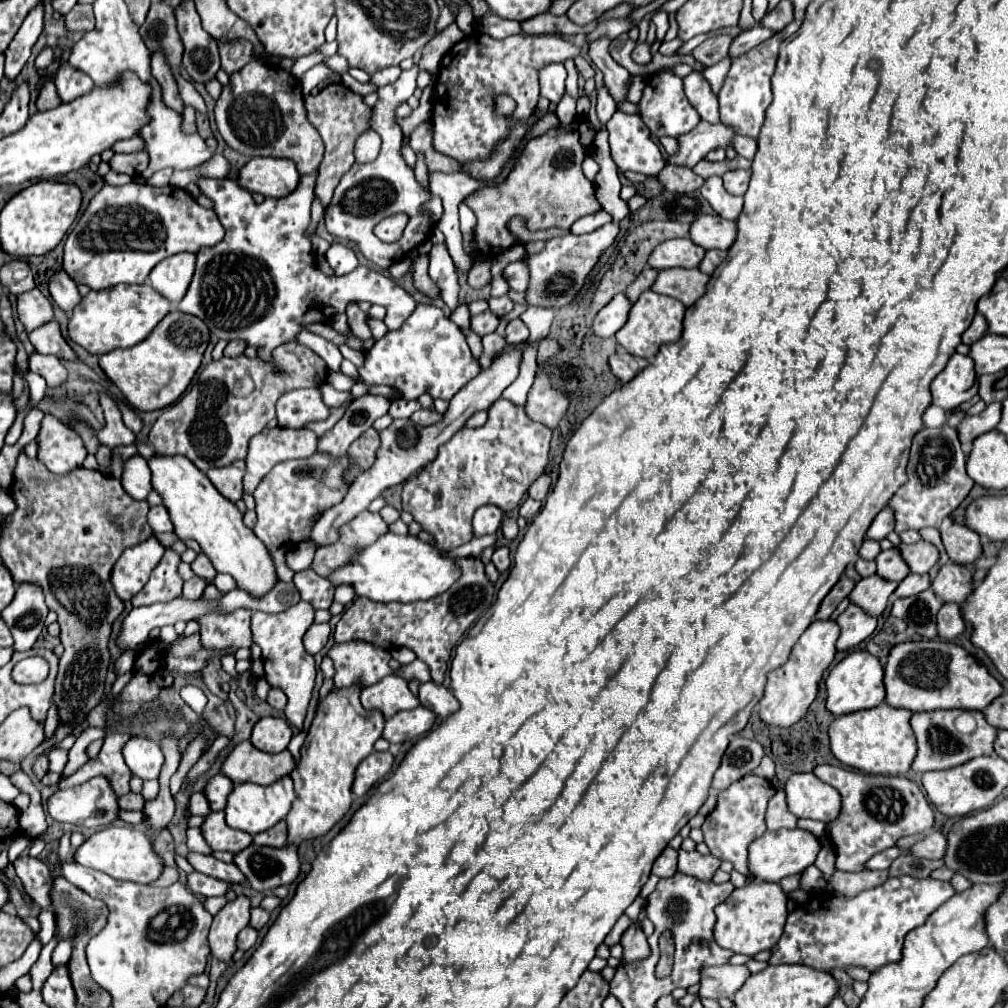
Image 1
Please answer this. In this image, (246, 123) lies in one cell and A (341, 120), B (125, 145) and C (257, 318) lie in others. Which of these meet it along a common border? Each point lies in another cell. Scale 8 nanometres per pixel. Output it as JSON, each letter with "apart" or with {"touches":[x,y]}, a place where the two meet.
{"A":{"touches":[317,132]},"B":"apart","C":{"touches":[309,173]}}

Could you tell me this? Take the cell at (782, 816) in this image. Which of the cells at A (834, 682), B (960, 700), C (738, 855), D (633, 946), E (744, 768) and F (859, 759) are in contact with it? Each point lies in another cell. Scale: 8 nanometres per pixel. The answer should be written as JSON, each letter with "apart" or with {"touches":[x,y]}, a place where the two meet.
{"A":"apart","B":"apart","C":{"touches":[765,810]},"D":"apart","E":"apart","F":"apart"}

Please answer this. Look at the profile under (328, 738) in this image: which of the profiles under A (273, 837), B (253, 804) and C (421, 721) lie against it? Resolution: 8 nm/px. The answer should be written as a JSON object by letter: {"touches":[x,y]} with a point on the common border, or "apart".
{"A":{"touches":[286,832]},"B":{"touches":[296,796]},"C":{"touches":[383,728]}}

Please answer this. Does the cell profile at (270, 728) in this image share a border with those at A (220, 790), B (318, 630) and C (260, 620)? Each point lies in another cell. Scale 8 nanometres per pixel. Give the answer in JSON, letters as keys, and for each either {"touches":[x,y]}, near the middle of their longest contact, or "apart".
{"A":"apart","B":"apart","C":{"touches":[289,723]}}

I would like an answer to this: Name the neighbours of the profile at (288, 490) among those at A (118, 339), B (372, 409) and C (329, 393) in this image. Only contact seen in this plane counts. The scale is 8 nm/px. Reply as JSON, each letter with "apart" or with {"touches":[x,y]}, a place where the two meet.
{"A":"apart","B":{"touches":[330,456]},"C":"apart"}

